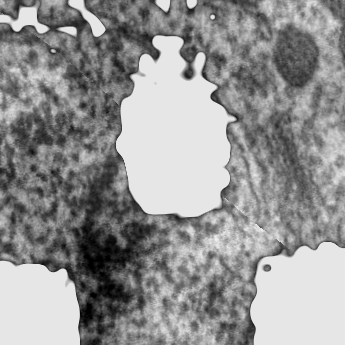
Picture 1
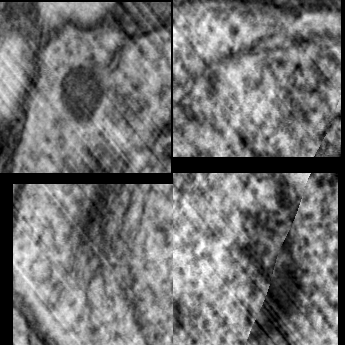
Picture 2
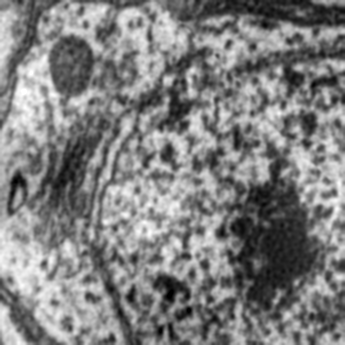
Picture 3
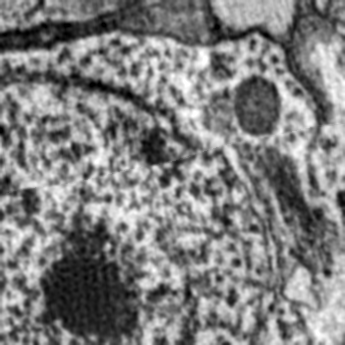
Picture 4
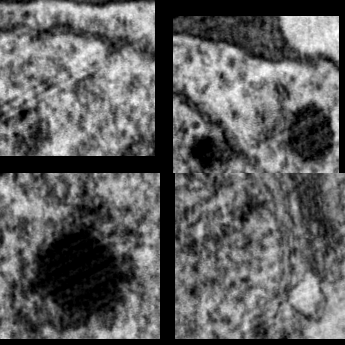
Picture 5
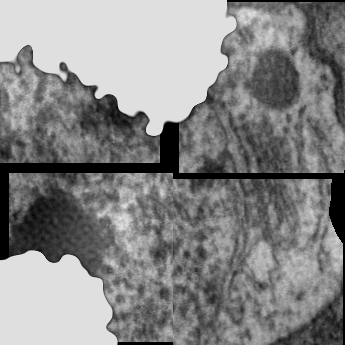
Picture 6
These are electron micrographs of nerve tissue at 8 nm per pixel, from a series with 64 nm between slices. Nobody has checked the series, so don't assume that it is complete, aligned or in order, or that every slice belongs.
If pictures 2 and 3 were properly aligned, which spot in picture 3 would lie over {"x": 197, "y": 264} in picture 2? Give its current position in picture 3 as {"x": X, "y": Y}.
{"x": 189, "y": 237}

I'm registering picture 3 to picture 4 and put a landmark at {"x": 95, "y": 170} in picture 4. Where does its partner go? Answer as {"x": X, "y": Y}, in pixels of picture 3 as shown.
{"x": 236, "y": 124}

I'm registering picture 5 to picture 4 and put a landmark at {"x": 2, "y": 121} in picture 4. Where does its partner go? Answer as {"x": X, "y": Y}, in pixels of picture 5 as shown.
{"x": 44, "y": 73}

